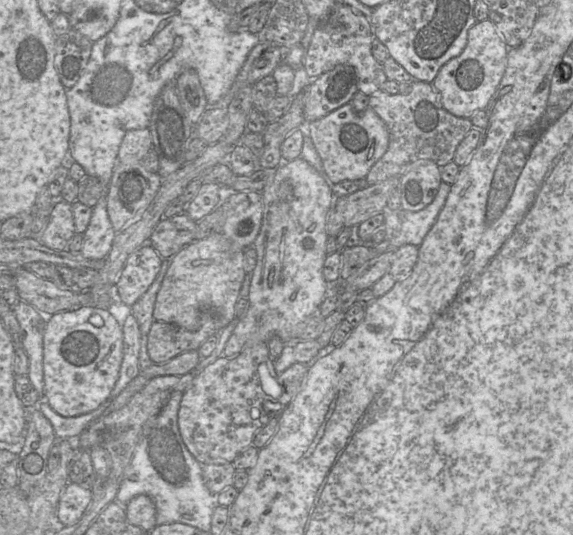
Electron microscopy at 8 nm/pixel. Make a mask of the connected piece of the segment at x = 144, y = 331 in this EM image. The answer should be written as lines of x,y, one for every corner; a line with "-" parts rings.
163,261
161,269
148,288
148,290
130,307
130,312
137,320
140,329
140,352
139,352
139,371
149,367
153,363
147,352
148,334
152,323
154,322
153,310
157,293
161,287
163,278
169,267
169,261

